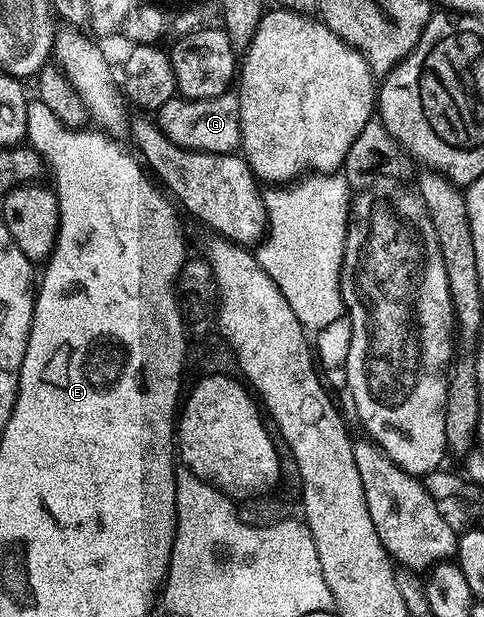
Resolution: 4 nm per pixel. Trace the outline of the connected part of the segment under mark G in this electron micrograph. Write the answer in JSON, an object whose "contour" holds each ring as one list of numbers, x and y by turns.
{"contour":[[231,91,205,100,185,100,177,94,154,113,157,126,189,152,231,152,240,148,240,98]]}

